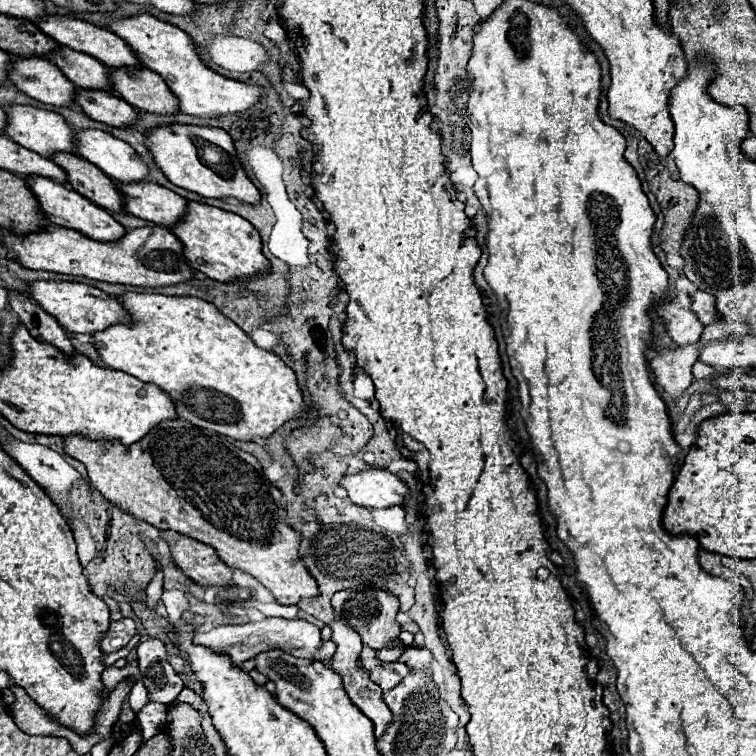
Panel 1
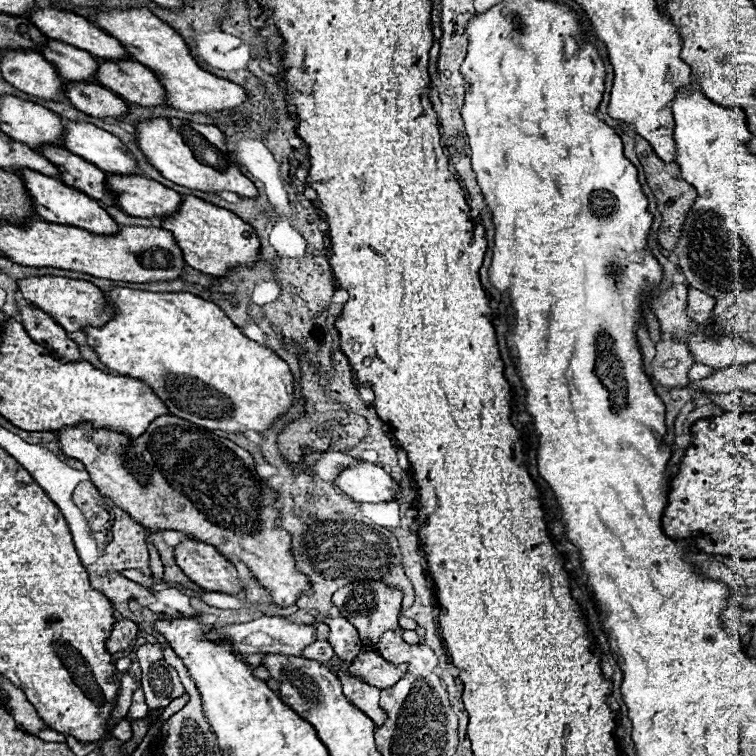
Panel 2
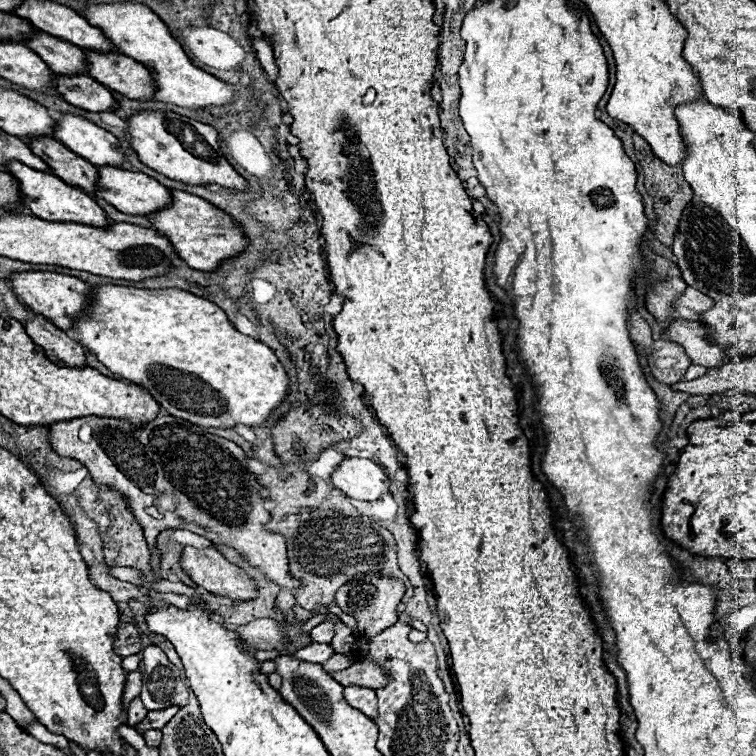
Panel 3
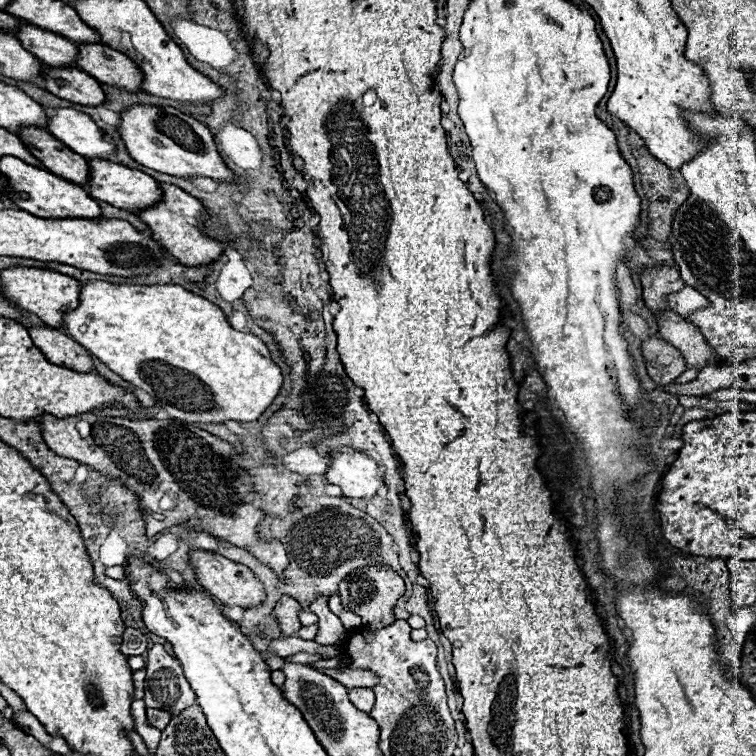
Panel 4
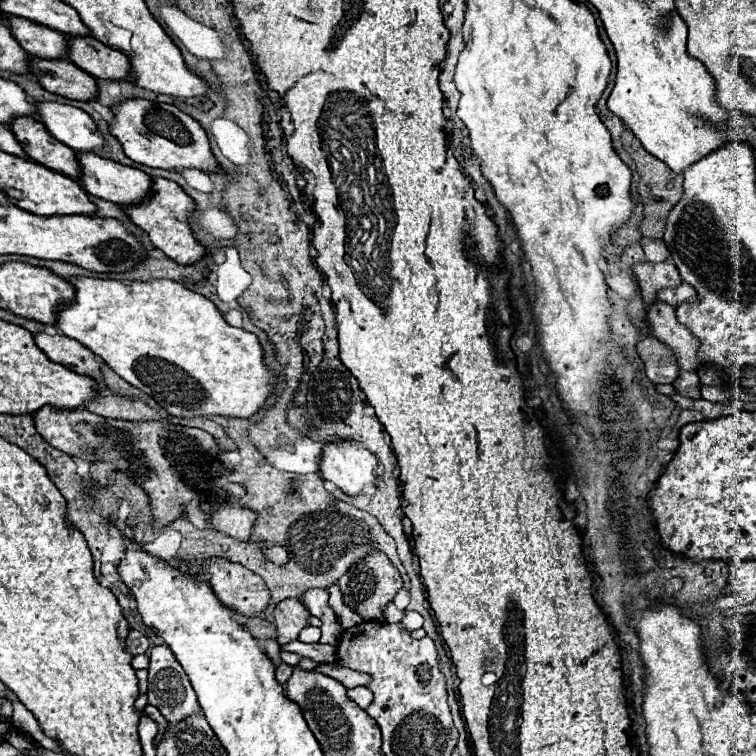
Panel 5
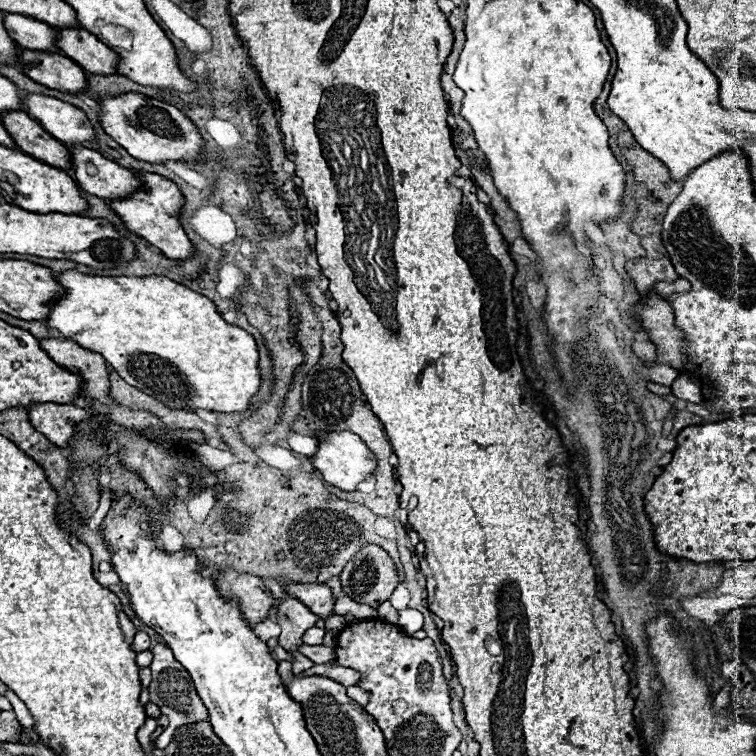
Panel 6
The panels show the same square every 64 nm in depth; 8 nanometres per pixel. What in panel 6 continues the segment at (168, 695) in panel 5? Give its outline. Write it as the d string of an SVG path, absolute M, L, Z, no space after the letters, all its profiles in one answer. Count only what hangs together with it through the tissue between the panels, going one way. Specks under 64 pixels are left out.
M156 644L152 648L152 654L154 654L154 658L152 658L152 664L150 664L150 670L152 670L150 702L158 704L160 710L162 710L162 714L168 716L168 728L156 740L156 748L164 748L172 740L172 734L174 734L176 728L180 728L184 724L190 724L190 722L208 720L208 712L206 712L204 704L200 702L200 698L196 694L196 688L192 684L190 674L180 666L180 662L174 660L172 650L166 644Z

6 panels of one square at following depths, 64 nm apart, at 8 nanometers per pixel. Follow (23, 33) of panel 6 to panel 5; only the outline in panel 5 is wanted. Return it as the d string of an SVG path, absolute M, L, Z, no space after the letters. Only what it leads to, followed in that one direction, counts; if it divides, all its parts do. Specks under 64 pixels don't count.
M16 16L8 18L8 26L26 52L34 56L48 56L50 60L68 58L68 42L64 34Z

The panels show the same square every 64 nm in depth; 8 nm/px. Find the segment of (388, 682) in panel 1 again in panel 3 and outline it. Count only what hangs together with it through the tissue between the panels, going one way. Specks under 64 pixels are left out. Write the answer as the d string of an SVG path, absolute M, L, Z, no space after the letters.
M366 658L362 662L354 662L346 670L336 672L336 680L342 686L358 684L358 686L366 686L366 688L382 688L384 684L388 684L390 674L386 674L386 670L380 668L374 660Z

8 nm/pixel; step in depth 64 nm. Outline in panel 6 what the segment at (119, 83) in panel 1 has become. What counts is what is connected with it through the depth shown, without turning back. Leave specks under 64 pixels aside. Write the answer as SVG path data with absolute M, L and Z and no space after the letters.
M64 28L58 32L58 48L72 58L82 70L104 74L116 74L116 64L120 64L120 56L112 52L112 48L104 48L96 36L88 30Z

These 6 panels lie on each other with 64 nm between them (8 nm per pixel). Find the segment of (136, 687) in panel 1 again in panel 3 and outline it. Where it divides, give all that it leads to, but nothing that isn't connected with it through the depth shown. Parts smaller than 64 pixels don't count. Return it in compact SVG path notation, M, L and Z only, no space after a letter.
M138 696L138 698L132 700L132 704L128 706L128 724L130 724L130 726L136 726L138 722L142 722L142 720L146 718L146 714L148 714L148 710L144 708L144 704L142 704L142 700L140 700L140 696Z

